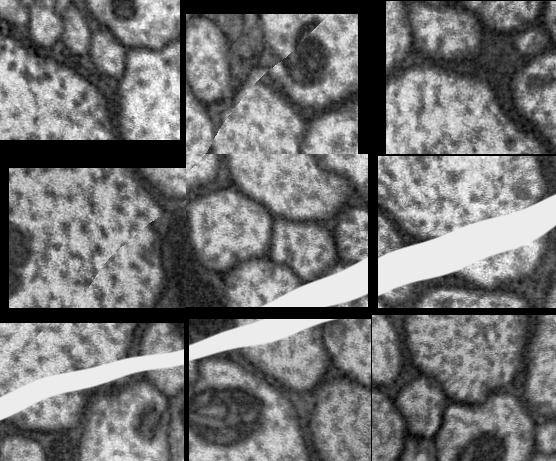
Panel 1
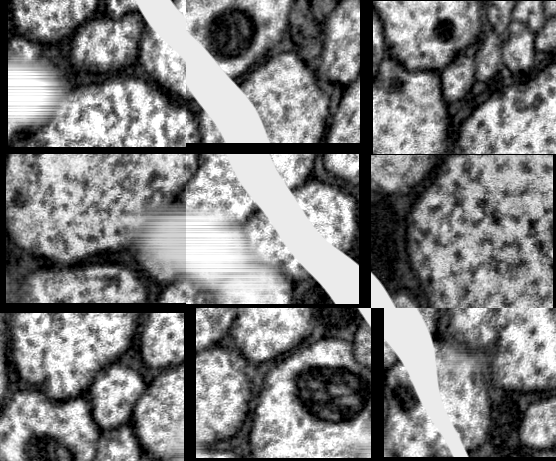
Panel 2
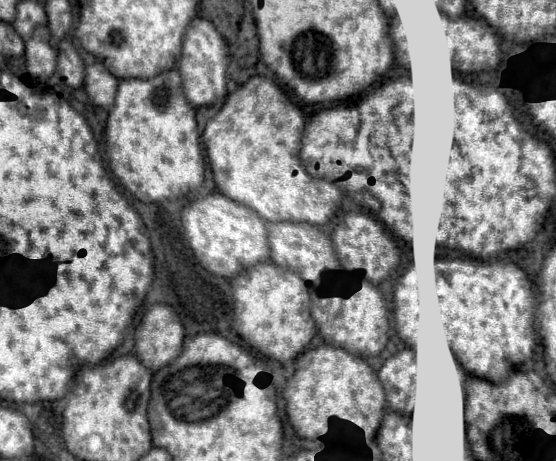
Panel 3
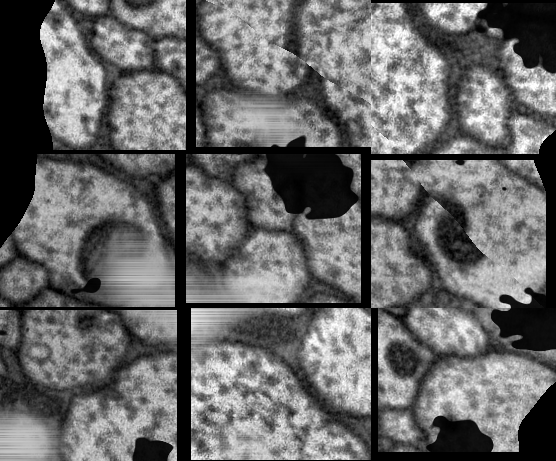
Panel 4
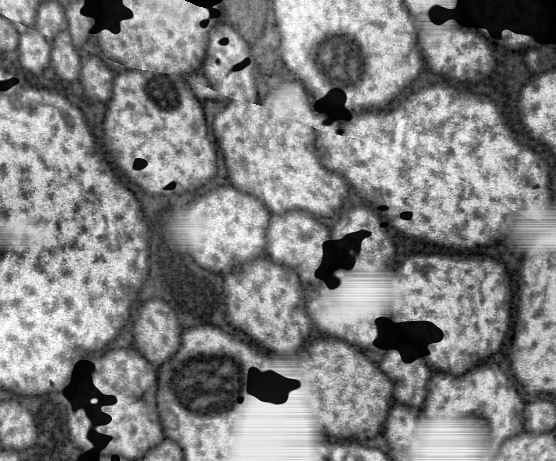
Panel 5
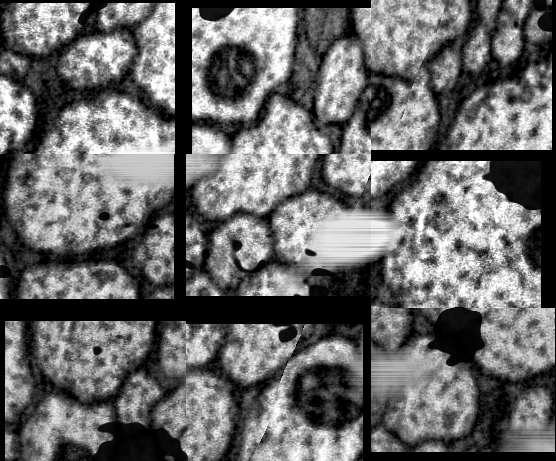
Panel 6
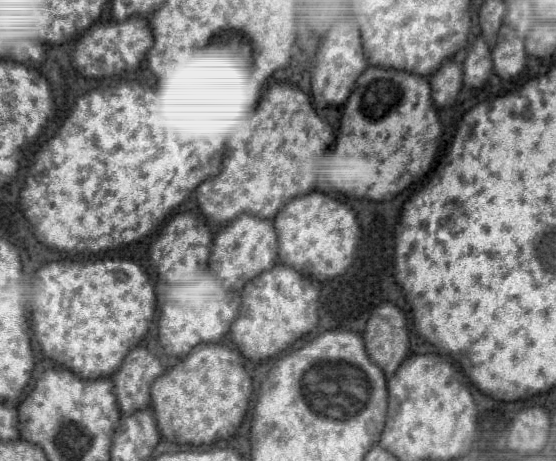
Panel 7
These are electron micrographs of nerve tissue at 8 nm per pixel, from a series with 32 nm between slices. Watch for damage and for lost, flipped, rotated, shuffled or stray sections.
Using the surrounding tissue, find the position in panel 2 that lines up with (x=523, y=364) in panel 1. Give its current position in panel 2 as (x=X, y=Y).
(x=10, y=356)

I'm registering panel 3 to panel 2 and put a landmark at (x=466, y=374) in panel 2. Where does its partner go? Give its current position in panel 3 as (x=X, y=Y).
(x=93, y=387)

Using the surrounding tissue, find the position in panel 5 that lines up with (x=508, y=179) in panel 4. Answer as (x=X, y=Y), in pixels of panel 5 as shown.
(x=396, y=2)

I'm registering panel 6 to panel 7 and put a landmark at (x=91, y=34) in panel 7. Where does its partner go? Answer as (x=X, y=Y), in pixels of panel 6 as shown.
(x=76, y=46)

